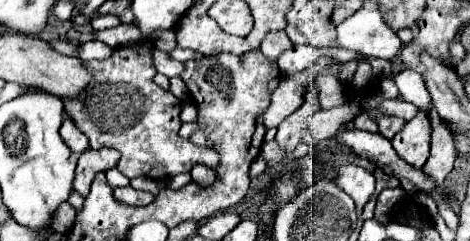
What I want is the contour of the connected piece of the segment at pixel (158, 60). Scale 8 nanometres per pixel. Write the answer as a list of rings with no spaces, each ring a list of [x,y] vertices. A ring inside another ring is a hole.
[[[153,48],[153,64],[155,64],[157,72],[165,74],[167,78],[179,76],[183,72],[183,62],[177,62],[177,60],[173,60],[169,56],[161,56],[159,48]]]

